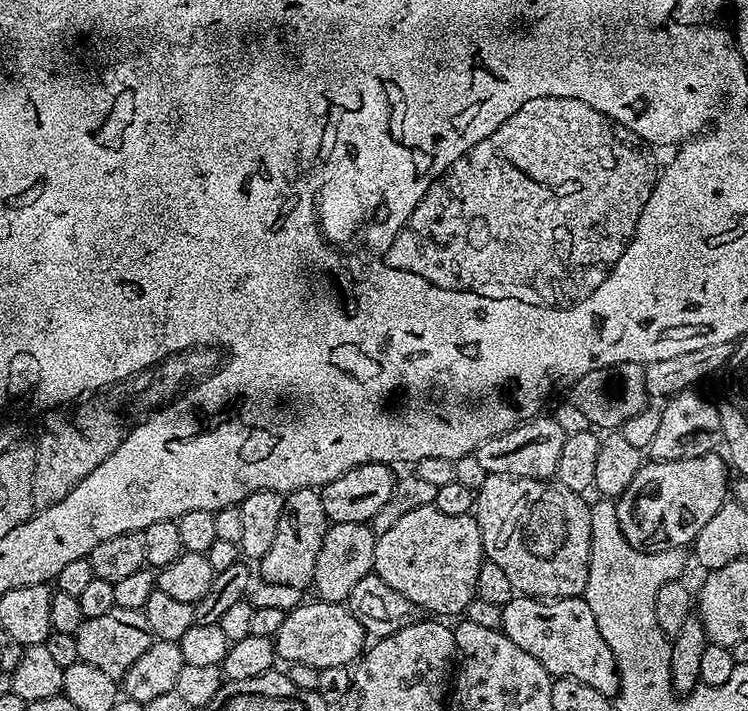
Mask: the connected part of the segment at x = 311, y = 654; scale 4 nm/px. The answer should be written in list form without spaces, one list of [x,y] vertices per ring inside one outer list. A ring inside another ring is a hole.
[[[302,602],[285,615],[274,638],[277,657],[285,665],[305,664],[318,669],[351,665],[365,651],[364,627],[344,604],[315,603]]]

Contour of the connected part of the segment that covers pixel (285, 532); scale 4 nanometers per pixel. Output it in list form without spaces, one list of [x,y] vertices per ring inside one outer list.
[[[307,488],[306,490],[294,490],[287,493],[284,497],[282,514],[278,518],[278,531],[274,542],[270,546],[270,551],[258,561],[259,579],[266,584],[274,582],[277,586],[294,586],[301,590],[307,589],[314,578],[314,566],[318,563],[318,550],[322,550],[322,538],[326,538],[329,523],[324,509],[323,495],[317,489]]]

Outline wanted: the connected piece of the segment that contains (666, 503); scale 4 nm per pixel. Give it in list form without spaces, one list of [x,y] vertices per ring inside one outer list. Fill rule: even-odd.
[[[715,451],[694,458],[652,460],[634,474],[634,482],[616,500],[618,526],[630,542],[643,552],[683,549],[695,541],[698,530],[722,510],[730,496],[729,465]]]

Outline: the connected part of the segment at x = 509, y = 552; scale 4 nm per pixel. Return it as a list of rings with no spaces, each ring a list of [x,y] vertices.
[[[489,474],[486,482],[482,482],[480,489],[475,492],[474,515],[480,533],[482,534],[482,546],[487,559],[496,565],[510,578],[510,586],[521,596],[535,596],[538,600],[561,600],[571,596],[583,597],[586,590],[586,578],[588,577],[588,563],[590,562],[590,504],[589,501],[574,490],[566,490],[555,479],[551,480],[520,480],[517,476],[506,474]]]

